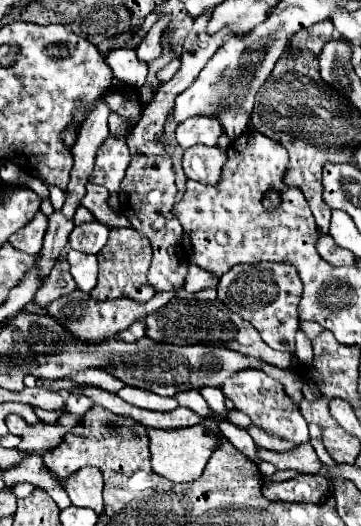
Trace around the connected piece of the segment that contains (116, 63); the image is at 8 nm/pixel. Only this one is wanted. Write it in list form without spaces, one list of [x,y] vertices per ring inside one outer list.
[[[112,50],[112,54],[108,54],[108,66],[114,76],[128,86],[140,88],[146,82],[148,64],[140,62],[134,50]]]

